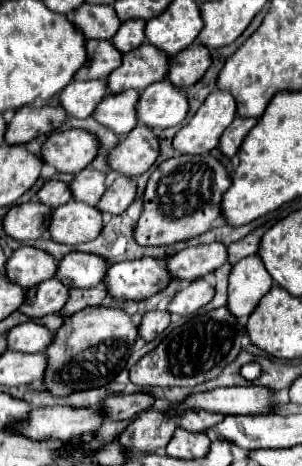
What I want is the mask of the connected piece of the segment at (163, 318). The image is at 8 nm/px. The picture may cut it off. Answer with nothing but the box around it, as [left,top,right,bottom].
[139,310,171,342]

